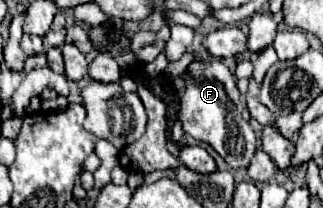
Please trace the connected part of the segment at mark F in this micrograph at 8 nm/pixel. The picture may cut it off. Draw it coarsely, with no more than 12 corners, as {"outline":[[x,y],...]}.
{"outline":[[220,61],[188,65],[180,121],[232,169],[256,135],[234,75]]}

